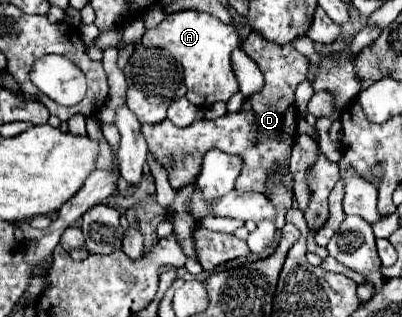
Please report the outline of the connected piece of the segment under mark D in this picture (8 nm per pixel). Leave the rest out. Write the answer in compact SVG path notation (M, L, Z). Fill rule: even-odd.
M250 33L242 43L242 49L250 59L256 61L258 69L264 75L264 89L246 97L244 107L236 113L226 113L214 121L200 119L188 127L176 127L172 121L160 121L156 125L142 125L142 135L146 137L148 147L156 153L160 163L168 169L170 185L192 183L188 179L196 179L202 169L202 157L210 149L220 149L230 155L244 157L244 169L240 171L240 179L236 181L236 191L252 191L252 193L268 193L266 181L270 173L278 167L282 183L292 191L294 175L290 173L290 151L296 137L296 105L294 91L306 79L308 59L294 49L294 45L274 45L262 39L258 33Z

